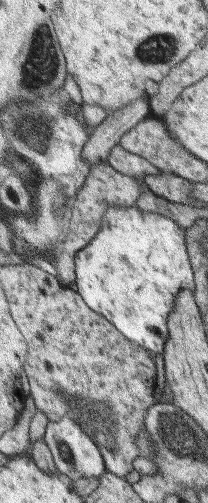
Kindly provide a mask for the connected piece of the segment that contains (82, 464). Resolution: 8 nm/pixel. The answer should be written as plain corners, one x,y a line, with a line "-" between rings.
65,415
60,421
47,423
43,438
52,450
56,468
60,470
62,476
71,481
85,477
99,479
108,470
100,448
69,415

